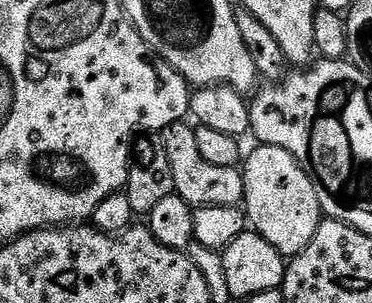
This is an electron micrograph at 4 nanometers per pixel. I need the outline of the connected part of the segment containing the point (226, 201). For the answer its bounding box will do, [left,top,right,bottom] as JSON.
[162,121,244,208]

